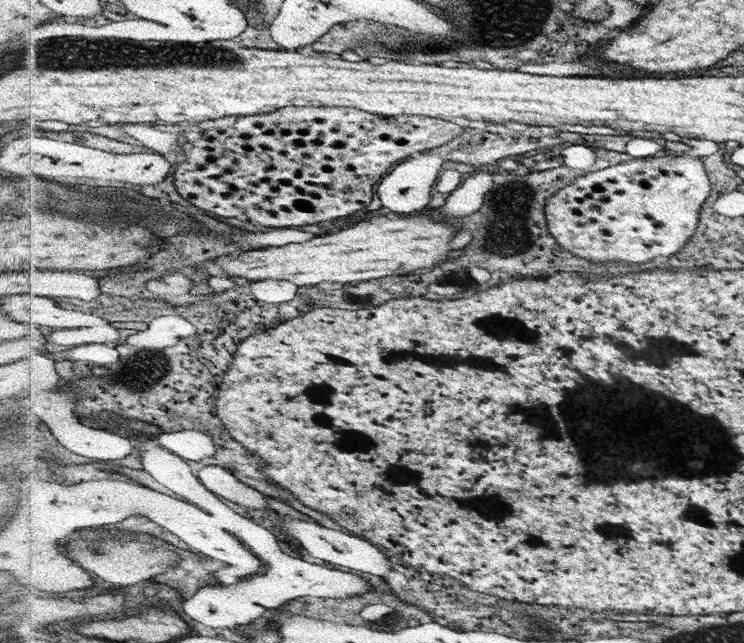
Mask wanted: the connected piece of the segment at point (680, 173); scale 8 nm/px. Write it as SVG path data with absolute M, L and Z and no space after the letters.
M662 152L662 158L634 159L588 172L576 177L572 182L546 201L546 220L552 238L562 246L562 250L596 262L626 262L626 264L646 264L660 256L674 256L684 246L688 246L701 222L701 207L710 196L710 182L702 160L698 158L674 158Z

